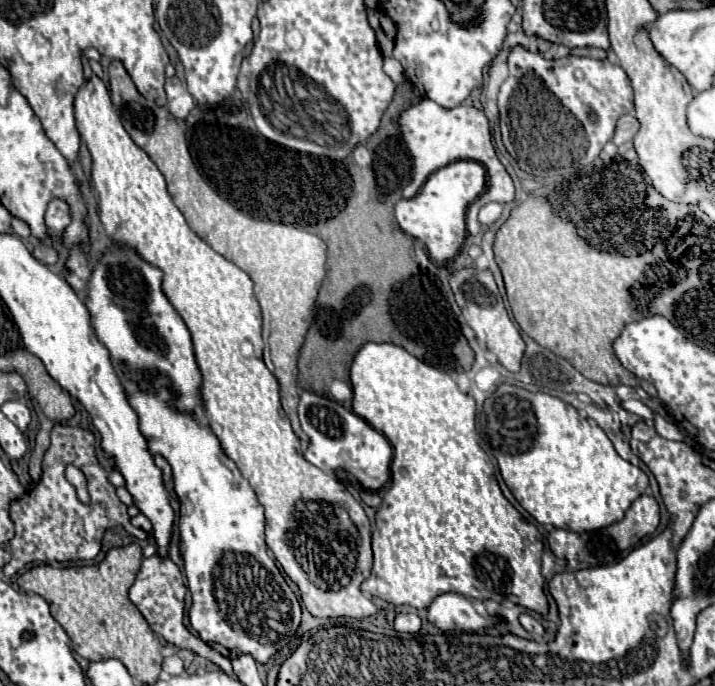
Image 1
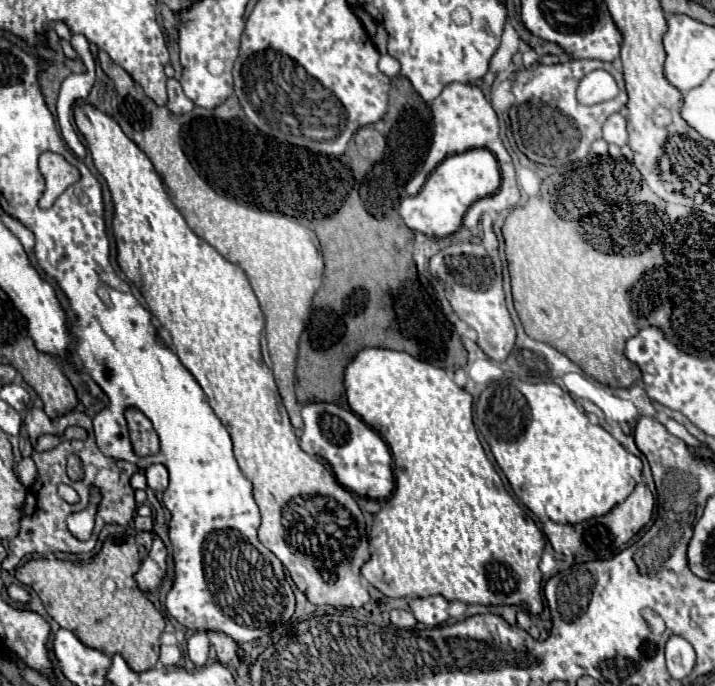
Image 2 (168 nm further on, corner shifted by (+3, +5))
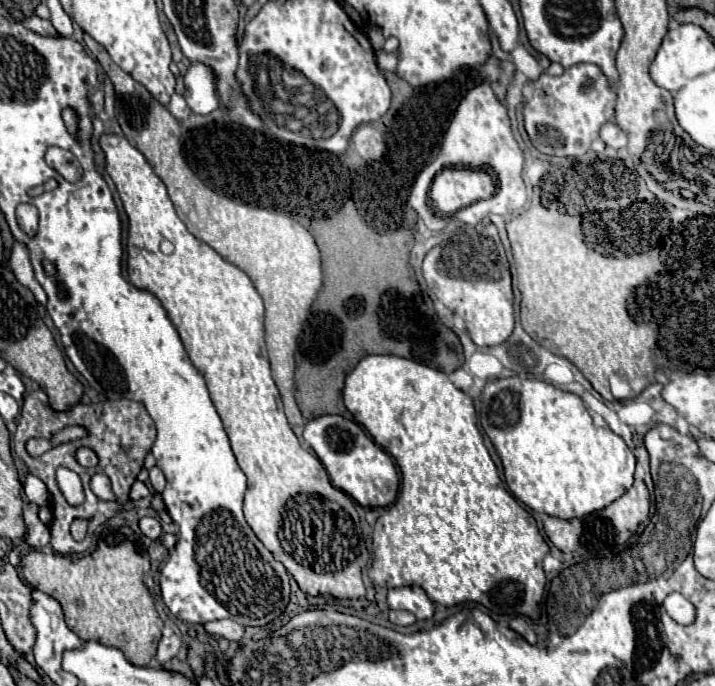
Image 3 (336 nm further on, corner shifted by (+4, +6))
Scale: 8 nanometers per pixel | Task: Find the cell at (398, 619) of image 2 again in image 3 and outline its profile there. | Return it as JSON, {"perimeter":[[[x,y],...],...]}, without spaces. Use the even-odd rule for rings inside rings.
{"perimeter":[[[389,611],[389,621],[395,625],[413,625],[415,615],[407,613],[407,611]]]}

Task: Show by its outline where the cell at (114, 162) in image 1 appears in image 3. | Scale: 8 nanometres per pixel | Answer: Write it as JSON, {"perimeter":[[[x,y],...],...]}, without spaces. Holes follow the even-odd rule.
{"perimeter":[[[103,135],[99,143],[105,151],[107,173],[111,175],[129,217],[129,241],[127,241],[129,281],[137,289],[145,289],[161,301],[169,319],[173,321],[183,339],[189,359],[205,377],[213,405],[229,435],[231,449],[237,457],[239,467],[247,475],[243,513],[249,527],[259,537],[259,541],[273,553],[273,557],[287,567],[287,571],[293,575],[303,593],[309,595],[329,593],[335,595],[337,599],[363,597],[365,585],[361,579],[361,569],[369,561],[369,551],[361,535],[359,515],[355,511],[353,499],[341,489],[335,489],[331,485],[321,461],[313,453],[301,447],[299,439],[295,437],[295,433],[287,423],[283,403],[269,369],[269,361],[267,357],[261,355],[261,348],[264,346],[265,315],[261,295],[253,287],[251,279],[239,267],[225,261],[215,249],[211,249],[207,243],[199,241],[187,231],[185,223],[175,213],[175,207],[167,195],[163,181],[153,173],[147,159],[125,137]],[[163,239],[169,239],[175,245],[175,251],[171,255],[161,253],[159,243]]]}

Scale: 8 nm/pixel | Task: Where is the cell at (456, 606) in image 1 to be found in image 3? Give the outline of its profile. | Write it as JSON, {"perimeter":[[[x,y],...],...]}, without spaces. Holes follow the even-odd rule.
{"perimeter":[[[397,587],[387,593],[387,603],[391,609],[407,609],[417,619],[433,617],[433,603],[419,587]]]}

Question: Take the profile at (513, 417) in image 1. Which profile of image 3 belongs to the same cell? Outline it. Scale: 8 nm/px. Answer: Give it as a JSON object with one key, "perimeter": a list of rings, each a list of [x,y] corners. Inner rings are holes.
{"perimeter":[[[507,377],[507,379],[495,379],[495,381],[489,381],[483,389],[483,407],[481,407],[481,425],[485,429],[485,433],[491,437],[499,457],[501,457],[501,463],[503,463],[503,473],[505,473],[505,483],[509,487],[509,491],[521,501],[525,503],[529,509],[537,511],[537,513],[547,513],[547,515],[553,515],[553,517],[559,517],[559,519],[573,519],[573,517],[583,517],[583,515],[589,515],[593,511],[599,511],[607,505],[611,505],[617,497],[621,497],[634,482],[634,473],[636,468],[636,458],[631,449],[625,445],[625,441],[615,435],[611,429],[607,427],[595,427],[593,425],[593,419],[587,411],[587,407],[583,405],[581,397],[575,395],[575,393],[569,393],[569,391],[561,391],[545,381],[539,381],[539,379],[519,379],[519,377]]]}

